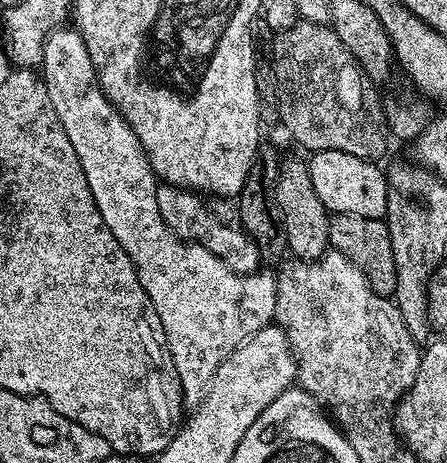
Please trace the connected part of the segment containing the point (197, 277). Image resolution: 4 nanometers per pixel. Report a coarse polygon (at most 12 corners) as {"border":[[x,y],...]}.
{"border":[[78,29],[41,76],[105,227],[197,407],[275,321],[274,272],[235,273],[157,207],[147,152]]}

